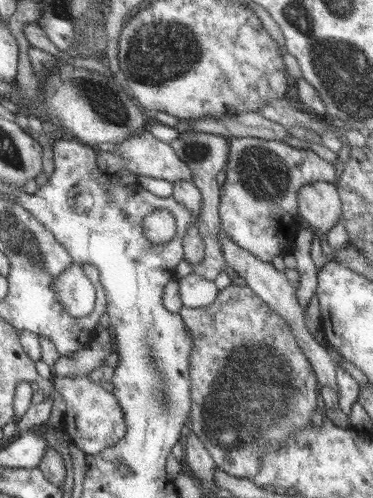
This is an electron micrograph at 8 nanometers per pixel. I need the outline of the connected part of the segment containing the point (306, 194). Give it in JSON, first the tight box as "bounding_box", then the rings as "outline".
{"bounding_box":[299,182,341,234],"outline":[[[311,182],[299,190],[299,216],[311,226],[313,234],[327,234],[331,226],[341,218],[339,196],[335,184]]]}

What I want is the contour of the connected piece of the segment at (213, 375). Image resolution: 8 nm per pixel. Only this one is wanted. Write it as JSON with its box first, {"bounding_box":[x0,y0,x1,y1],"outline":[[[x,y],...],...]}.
{"bounding_box":[179,284,321,480],"outline":[[[231,284],[223,290],[219,290],[217,300],[207,306],[207,308],[181,308],[179,316],[185,318],[187,322],[187,330],[191,332],[191,354],[189,354],[189,398],[191,398],[191,432],[195,432],[195,436],[203,442],[205,450],[209,452],[209,456],[213,458],[215,466],[223,472],[227,472],[233,478],[243,478],[243,480],[253,480],[255,474],[259,474],[259,466],[261,466],[261,456],[269,450],[279,450],[287,438],[291,438],[297,430],[305,430],[305,426],[313,426],[313,414],[317,414],[317,402],[321,402],[321,384],[317,382],[317,374],[313,372],[313,366],[309,364],[309,360],[305,360],[305,352],[301,352],[301,346],[297,344],[297,340],[293,338],[293,332],[289,330],[289,324],[285,322],[285,318],[281,318],[279,314],[275,314],[249,286],[237,286]]]}

